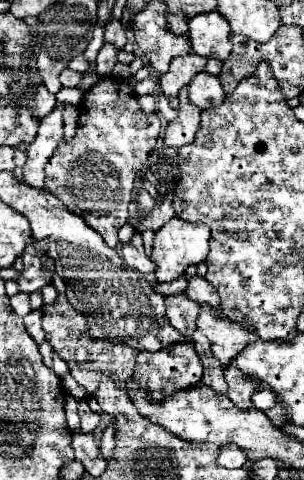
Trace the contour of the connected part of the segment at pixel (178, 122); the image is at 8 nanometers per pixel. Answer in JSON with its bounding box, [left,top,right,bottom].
[163,88,201,148]

